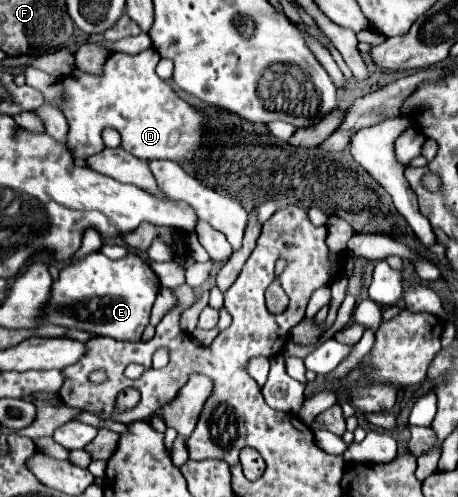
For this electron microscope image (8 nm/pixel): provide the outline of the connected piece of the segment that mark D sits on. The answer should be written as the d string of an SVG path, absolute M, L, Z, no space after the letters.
M151 47L135 56L111 56L105 64L103 76L73 70L65 78L65 104L61 106L61 112L69 122L67 144L77 158L89 158L101 152L101 130L111 126L121 134L123 150L141 160L169 158L179 164L193 162L195 150L203 146L207 120L157 76L155 69L159 60L157 50Z

